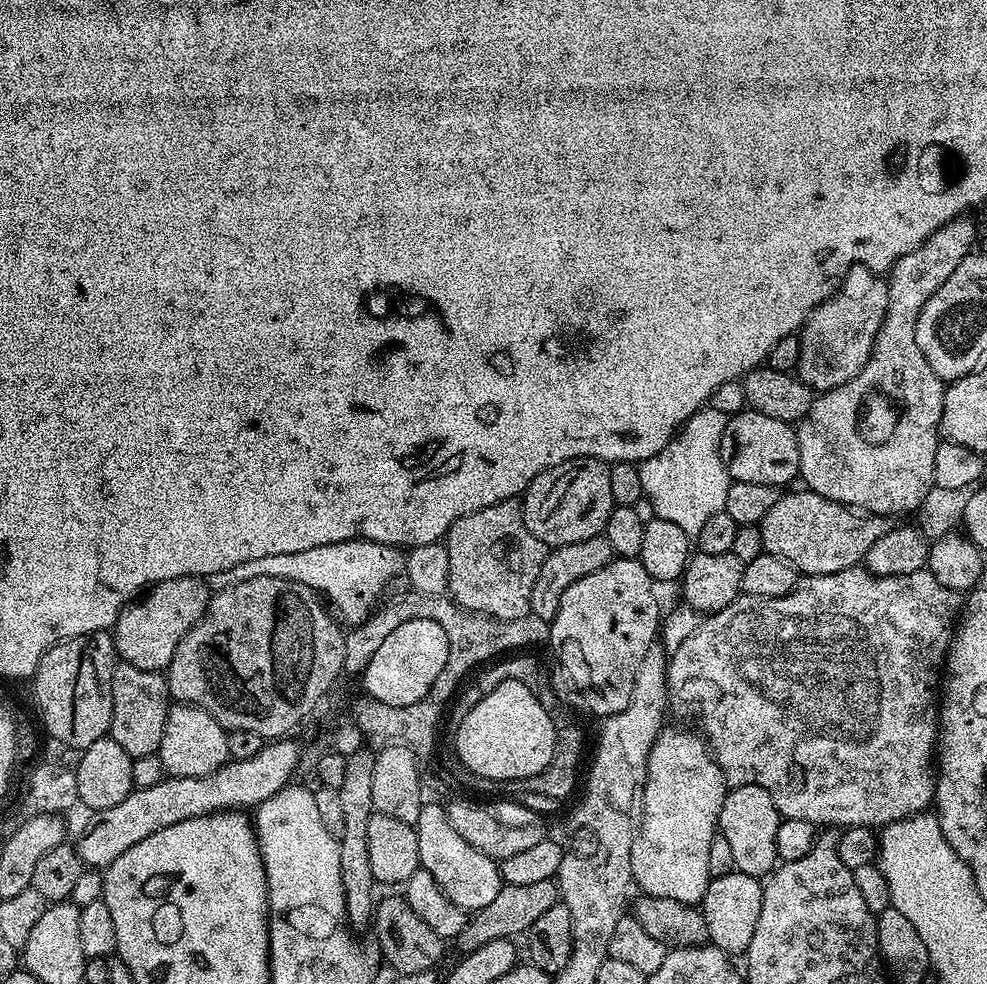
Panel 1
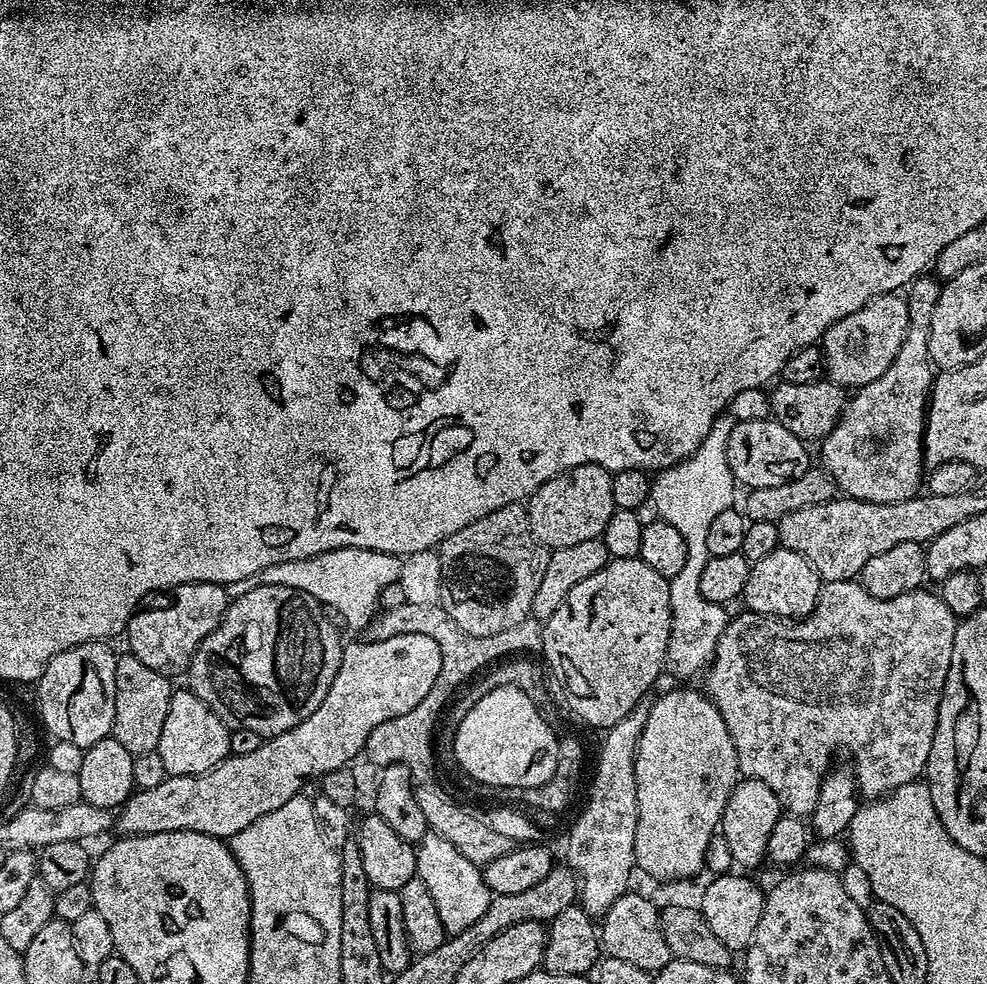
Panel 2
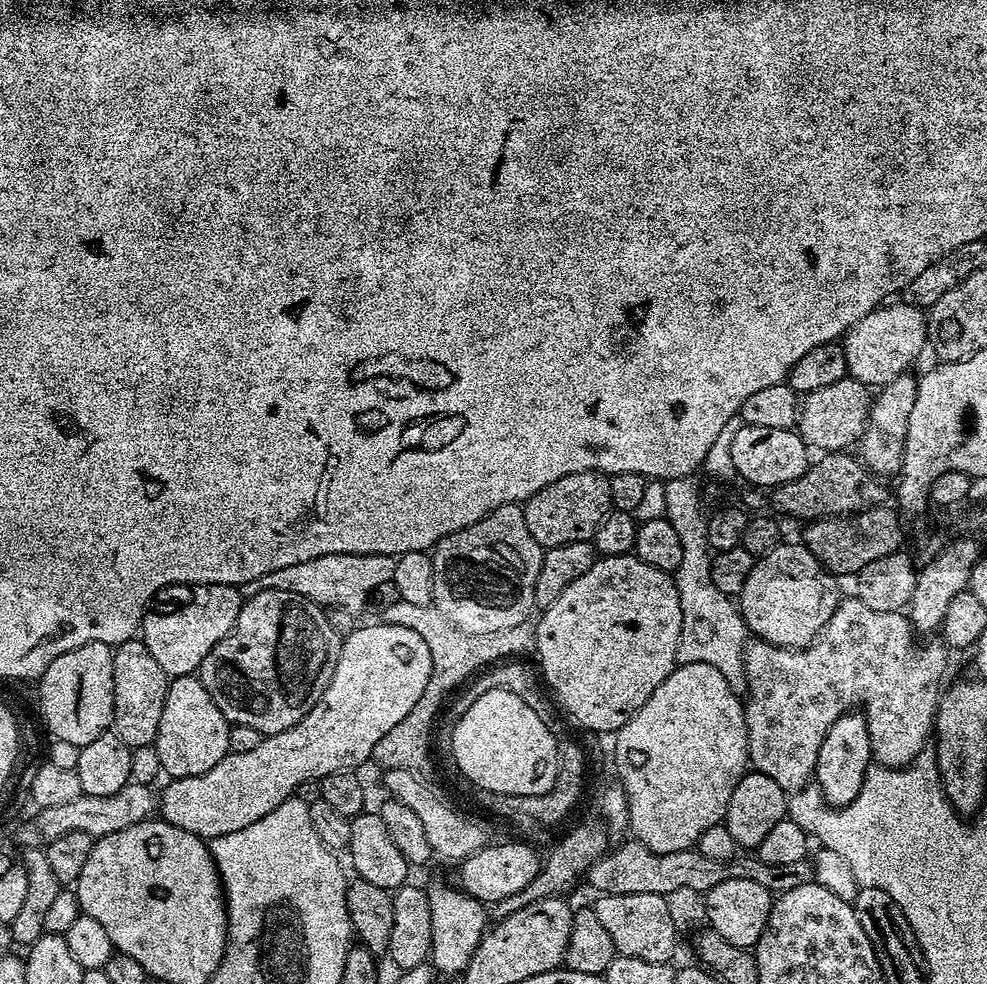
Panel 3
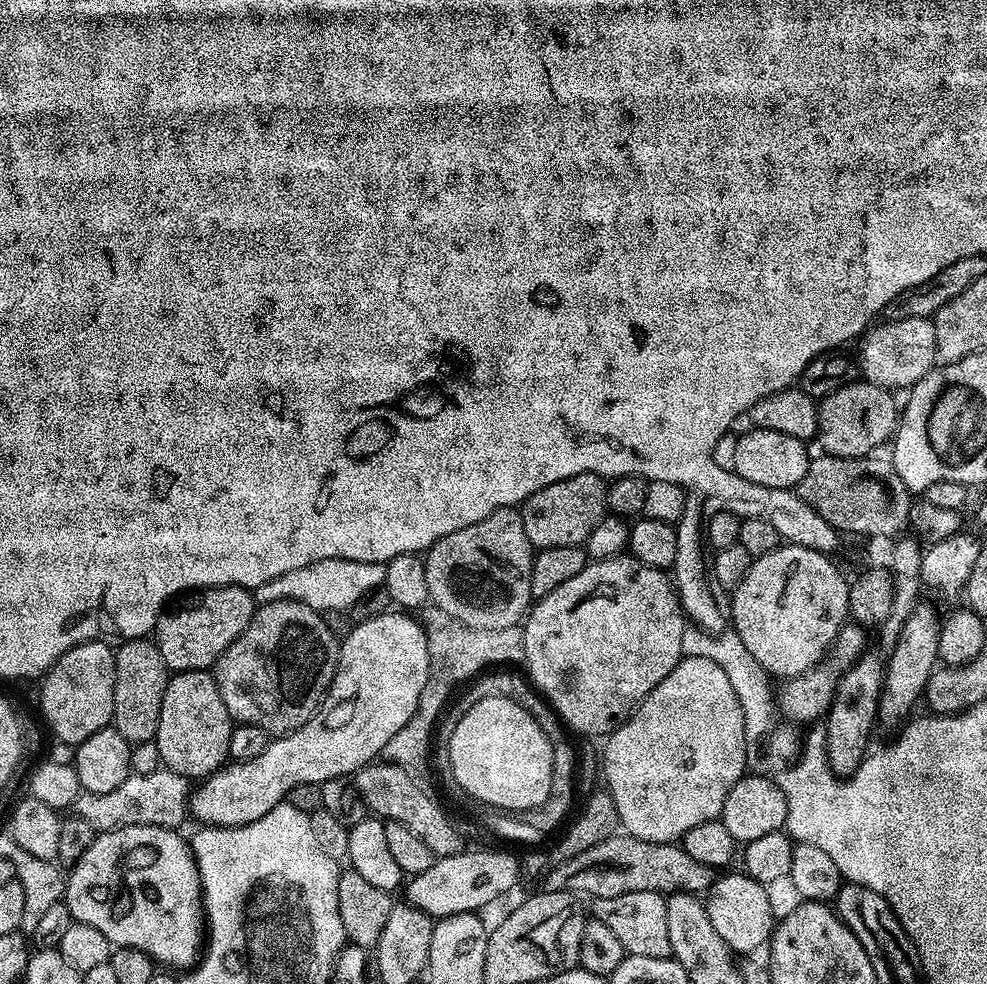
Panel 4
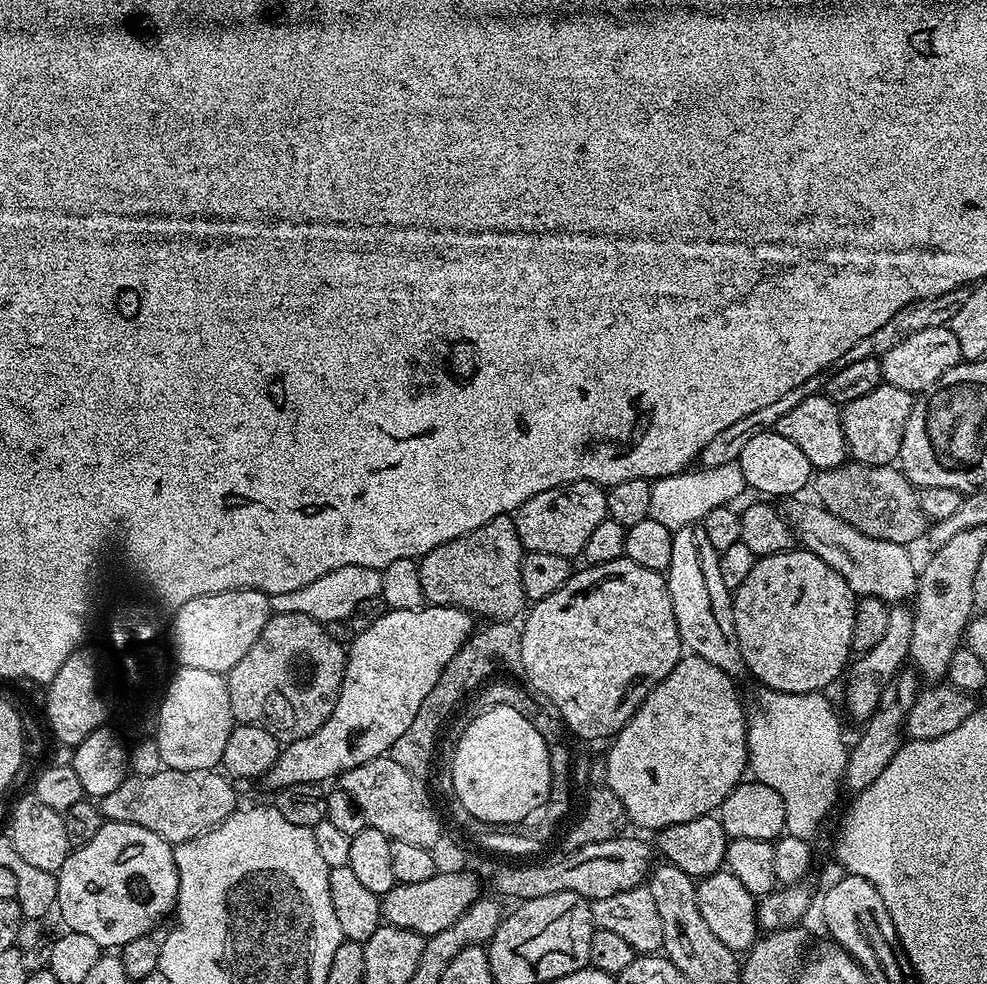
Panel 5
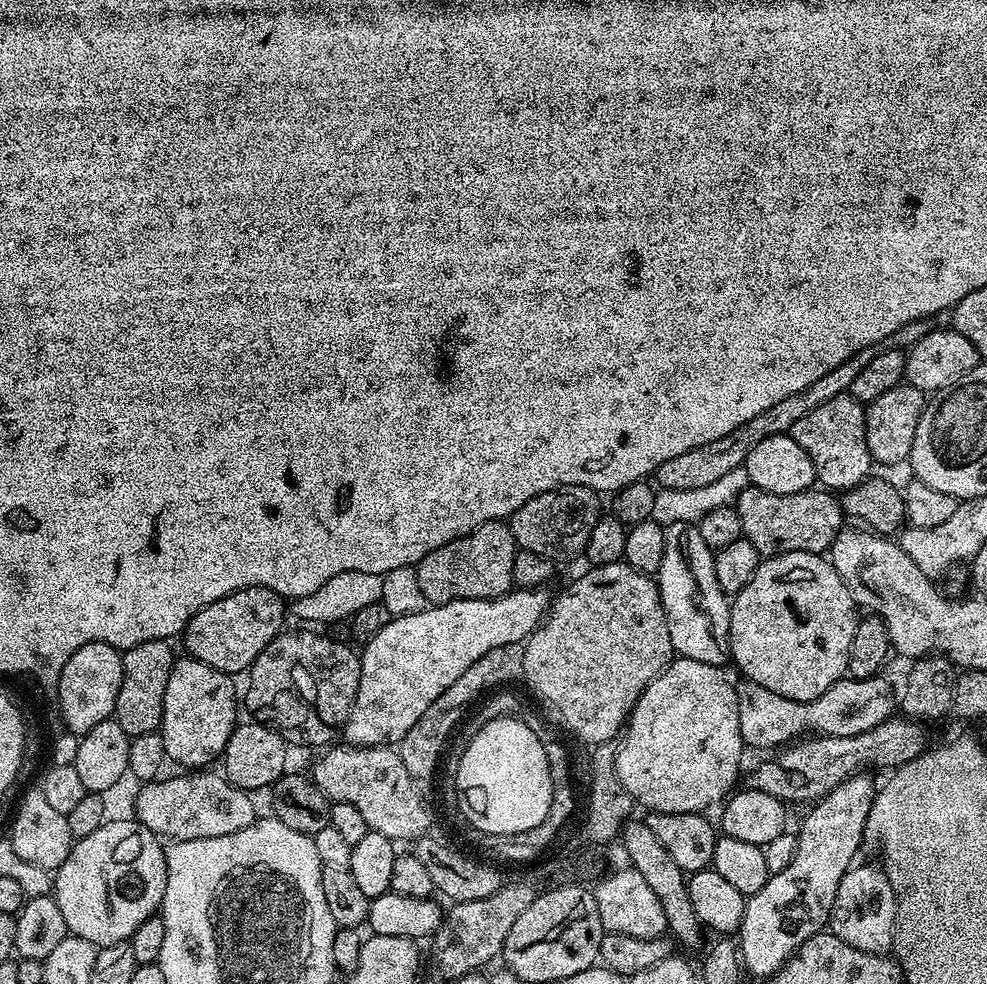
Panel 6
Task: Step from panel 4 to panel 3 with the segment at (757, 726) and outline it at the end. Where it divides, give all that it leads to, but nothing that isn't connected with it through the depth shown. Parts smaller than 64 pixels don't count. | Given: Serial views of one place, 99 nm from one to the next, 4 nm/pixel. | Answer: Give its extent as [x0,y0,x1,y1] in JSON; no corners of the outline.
[663,478,746,694]

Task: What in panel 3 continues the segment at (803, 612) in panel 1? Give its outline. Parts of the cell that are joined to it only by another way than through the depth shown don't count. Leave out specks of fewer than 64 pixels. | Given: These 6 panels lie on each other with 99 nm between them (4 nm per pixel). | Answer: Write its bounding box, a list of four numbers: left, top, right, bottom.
[743,598,949,794]

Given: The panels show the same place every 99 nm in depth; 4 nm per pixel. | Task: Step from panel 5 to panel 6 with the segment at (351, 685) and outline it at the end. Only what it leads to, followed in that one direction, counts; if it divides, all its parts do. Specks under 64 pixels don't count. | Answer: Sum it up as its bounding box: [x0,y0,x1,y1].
[342,588,550,748]

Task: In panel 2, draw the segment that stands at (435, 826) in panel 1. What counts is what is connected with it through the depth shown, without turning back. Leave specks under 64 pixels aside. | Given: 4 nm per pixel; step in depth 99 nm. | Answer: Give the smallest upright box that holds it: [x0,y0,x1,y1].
[416,830,493,934]

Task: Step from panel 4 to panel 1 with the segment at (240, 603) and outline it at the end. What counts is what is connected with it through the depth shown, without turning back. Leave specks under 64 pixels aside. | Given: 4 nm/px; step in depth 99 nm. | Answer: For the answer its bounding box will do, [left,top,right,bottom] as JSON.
[114,576,210,673]

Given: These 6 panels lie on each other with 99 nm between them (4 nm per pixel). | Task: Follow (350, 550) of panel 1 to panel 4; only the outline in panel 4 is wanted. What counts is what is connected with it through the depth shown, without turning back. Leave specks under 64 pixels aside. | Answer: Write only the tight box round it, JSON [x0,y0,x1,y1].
[254,558,386,614]

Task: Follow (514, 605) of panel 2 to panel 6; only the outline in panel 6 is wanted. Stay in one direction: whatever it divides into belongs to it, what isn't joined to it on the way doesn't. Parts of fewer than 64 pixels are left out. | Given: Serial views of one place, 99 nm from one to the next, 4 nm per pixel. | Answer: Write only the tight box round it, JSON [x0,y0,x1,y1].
[414,520,517,605]

